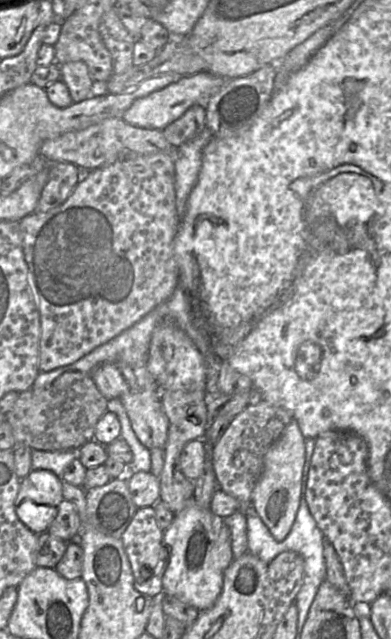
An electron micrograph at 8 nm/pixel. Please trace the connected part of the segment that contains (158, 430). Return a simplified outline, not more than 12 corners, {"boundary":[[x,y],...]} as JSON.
{"boundary":[[129,390],[119,399],[139,441],[164,448],[169,420],[161,393]]}

